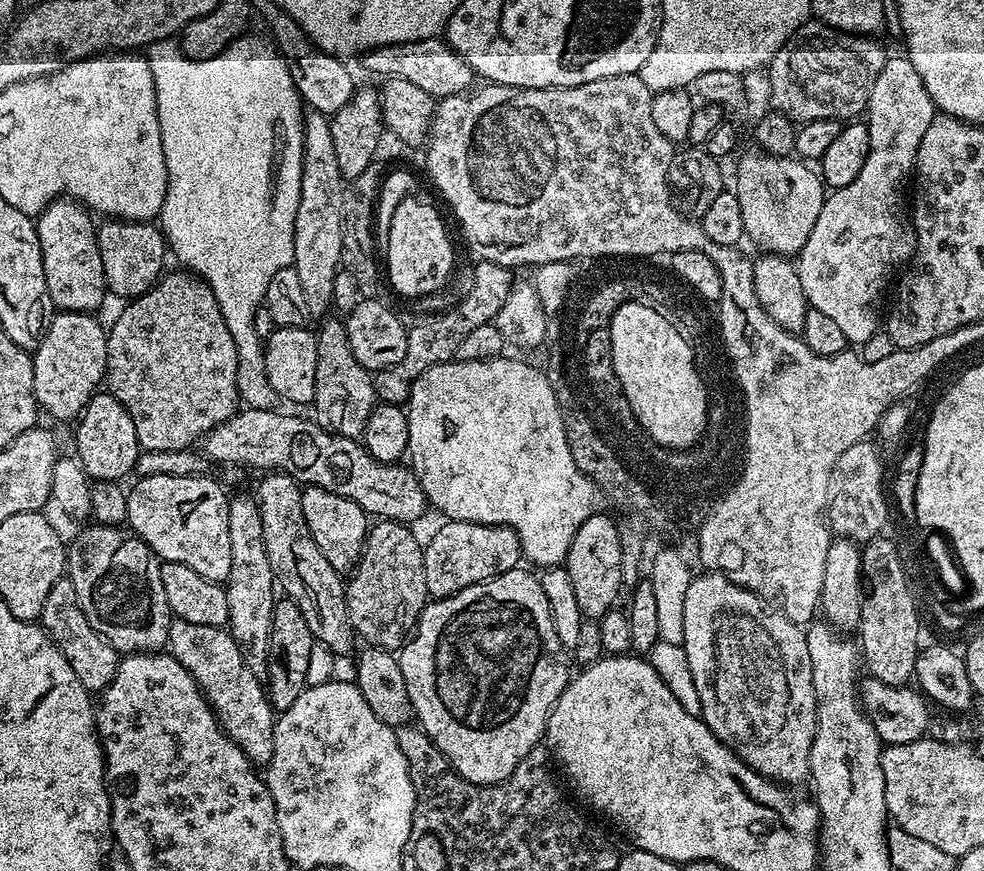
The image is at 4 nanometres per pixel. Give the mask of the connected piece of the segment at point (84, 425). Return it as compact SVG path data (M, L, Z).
M107 390L97 391L92 401L80 413L76 426L74 456L89 478L93 481L120 482L125 479L123 476L133 475L136 460L142 449L138 442L138 434L134 434L134 421L130 419L130 414L126 414L118 398L114 398Z

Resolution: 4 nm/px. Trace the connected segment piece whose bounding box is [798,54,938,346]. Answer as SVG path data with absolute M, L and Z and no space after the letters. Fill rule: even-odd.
M889 55L882 66L882 74L874 82L874 90L870 90L870 98L866 109L866 123L870 130L870 154L866 154L866 162L862 165L862 170L850 186L842 186L827 193L822 214L818 214L818 222L814 222L814 230L810 230L810 238L806 238L806 246L798 253L798 267L802 278L802 290L806 290L806 298L811 307L822 310L822 314L827 314L834 323L842 329L842 334L846 334L849 345L859 346L865 344L871 336L877 332L882 324L882 308L880 303L884 300L884 287L888 284L888 275L901 266L907 265L911 261L912 254L916 250L916 230L912 227L909 217L906 215L906 204L900 201L900 187L904 184L904 179L913 175L916 166L916 155L918 146L922 146L922 137L926 135L926 130L930 127L930 122L938 115L938 109L930 94L926 94L926 86L922 86L922 78L918 75L918 70L909 62L907 55Z

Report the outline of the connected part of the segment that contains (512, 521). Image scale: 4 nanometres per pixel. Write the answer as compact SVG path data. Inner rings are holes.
M497 358L482 361L449 362L434 366L430 372L422 374L412 382L412 393L406 401L408 425L410 426L410 442L406 453L410 461L412 473L418 478L422 490L426 494L429 505L444 515L448 520L465 520L479 524L501 524L513 528L518 534L518 542L523 559L529 565L540 564L541 569L560 566L568 559L570 542L574 542L574 534L578 534L578 526L582 526L585 516L591 516L593 511L601 507L602 496L594 490L591 477L580 480L580 475L572 472L572 459L566 454L563 433L558 431L558 418L556 416L558 403L554 401L551 382L532 364L523 364L520 360L506 360Z

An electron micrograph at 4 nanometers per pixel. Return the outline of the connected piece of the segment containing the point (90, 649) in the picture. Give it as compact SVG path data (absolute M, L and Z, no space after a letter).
M62 578L54 582L54 587L46 598L46 606L42 606L39 623L58 646L58 650L62 650L66 662L70 662L70 670L74 670L85 692L99 694L106 686L110 686L116 673L118 653L111 642L103 640L94 630L94 626L90 626L86 614L82 614L82 606L78 606L78 598L74 594L71 580Z

